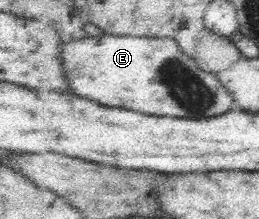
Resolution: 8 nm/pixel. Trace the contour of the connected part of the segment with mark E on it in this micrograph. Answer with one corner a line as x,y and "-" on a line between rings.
103,33
100,37
84,37
62,45
61,59
68,73
69,88
80,97
102,101
102,105
131,109
133,111
154,115
207,119
220,116
232,110
240,110
233,93
218,79
214,73
203,70
198,62
181,49
171,38
150,38
133,36
116,36

